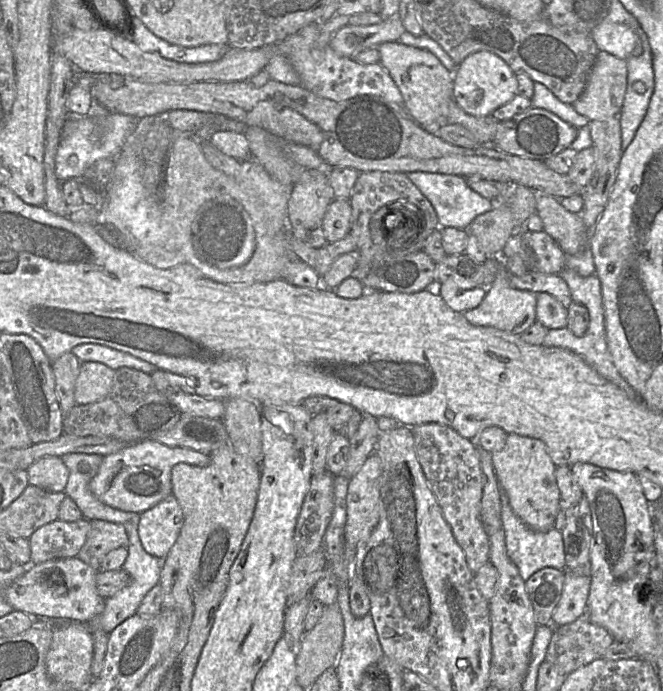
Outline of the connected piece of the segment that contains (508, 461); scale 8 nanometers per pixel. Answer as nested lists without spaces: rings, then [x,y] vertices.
[[[508,434],[502,450],[492,453],[493,467],[500,487],[506,492],[515,515],[530,528],[546,532],[554,529],[560,509],[560,491],[546,444],[536,438]]]

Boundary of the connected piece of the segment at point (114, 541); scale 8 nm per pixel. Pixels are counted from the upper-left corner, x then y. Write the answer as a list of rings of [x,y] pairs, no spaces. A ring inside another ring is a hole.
[[[91,520],[86,541],[77,558],[95,570],[100,570],[103,557],[118,547],[128,547],[129,539],[123,525],[103,520]]]

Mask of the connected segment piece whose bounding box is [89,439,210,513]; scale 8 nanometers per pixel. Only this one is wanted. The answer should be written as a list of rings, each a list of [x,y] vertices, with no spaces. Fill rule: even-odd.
[[[154,439],[129,443],[121,450],[103,457],[89,483],[92,494],[102,503],[125,511],[142,513],[172,494],[171,470],[178,463],[206,466],[209,454],[194,449],[168,446]]]

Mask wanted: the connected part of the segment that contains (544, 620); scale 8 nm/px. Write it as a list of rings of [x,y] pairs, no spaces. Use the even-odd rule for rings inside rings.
[[[547,567],[535,572],[525,581],[525,589],[538,625],[550,625],[562,595],[564,579],[564,570]]]

